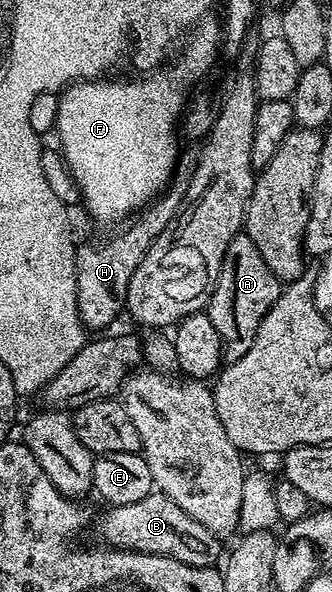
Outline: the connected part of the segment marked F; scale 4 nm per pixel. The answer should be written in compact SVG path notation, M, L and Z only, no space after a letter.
M211 18L196 24L189 36L191 41L182 45L183 61L173 65L168 72L159 70L148 75L151 76L148 80L96 78L68 84L62 89L58 97L54 131L59 132L58 147L79 188L81 204L87 207L87 212L93 219L123 220L127 215L130 217L136 210L148 207L171 183L176 171L175 159L179 156L180 137L177 129L189 103L187 88L194 89L200 83L198 80L214 66L215 55L219 56L221 52L220 29L220 25L216 21L214 24Z

